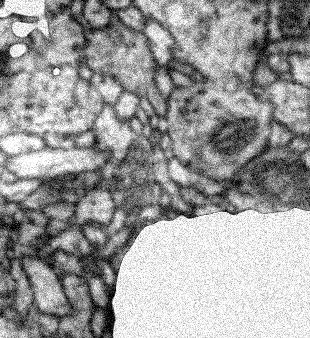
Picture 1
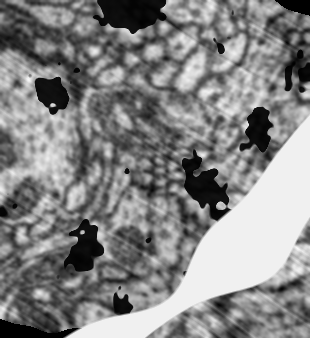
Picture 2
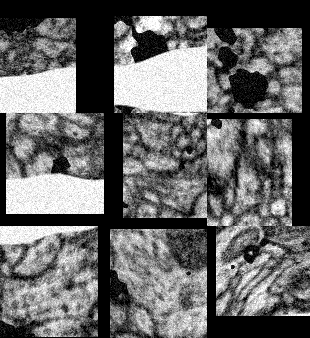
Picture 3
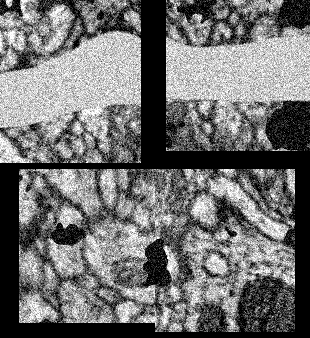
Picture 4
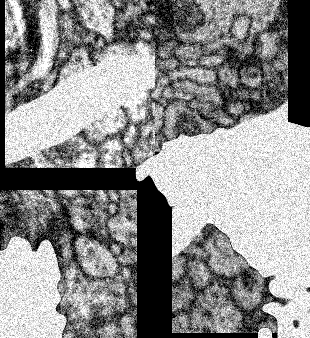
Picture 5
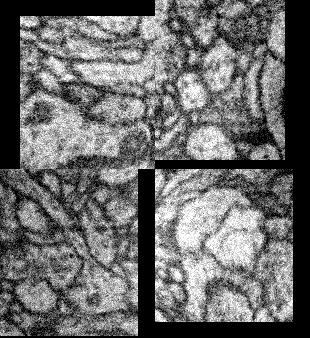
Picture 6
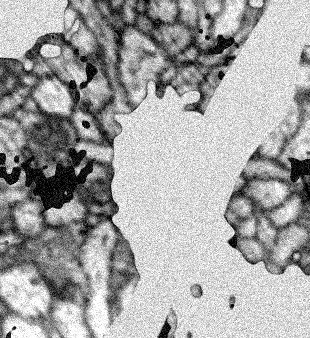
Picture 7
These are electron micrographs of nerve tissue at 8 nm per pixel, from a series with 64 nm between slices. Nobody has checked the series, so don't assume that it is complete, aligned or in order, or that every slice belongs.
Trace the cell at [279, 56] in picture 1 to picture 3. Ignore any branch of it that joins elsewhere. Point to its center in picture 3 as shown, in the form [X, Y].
[287, 74]

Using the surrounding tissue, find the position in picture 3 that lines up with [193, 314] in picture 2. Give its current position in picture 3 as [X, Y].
[277, 72]

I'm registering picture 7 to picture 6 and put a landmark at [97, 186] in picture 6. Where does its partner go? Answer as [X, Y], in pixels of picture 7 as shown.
[140, 12]

